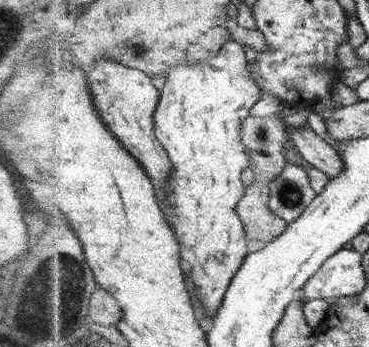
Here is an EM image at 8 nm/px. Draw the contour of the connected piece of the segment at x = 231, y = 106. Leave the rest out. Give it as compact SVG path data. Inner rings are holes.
M232 38L219 56L201 64L181 64L171 70L162 91L162 101L156 111L156 132L161 143L174 160L174 177L171 182L170 223L182 244L183 262L193 275L194 285L202 292L208 315L216 315L226 301L238 271L242 270L250 249L246 224L242 220L241 203L246 199L245 171L252 167L252 153L244 145L243 124L251 109L261 101L262 88L251 77L247 49Z

